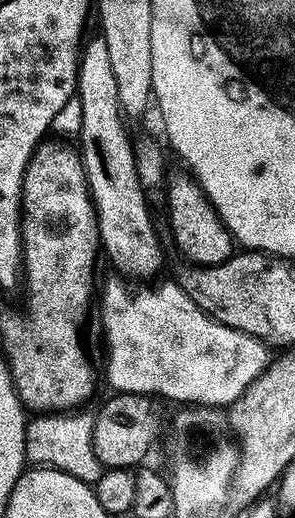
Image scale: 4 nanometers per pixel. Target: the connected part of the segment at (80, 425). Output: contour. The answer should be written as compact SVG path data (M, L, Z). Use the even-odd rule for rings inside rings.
M72 410L58 414L35 414L27 420L25 430L26 463L40 468L56 468L81 481L94 484L100 479L103 467L97 460L93 446L92 434L94 415L87 410Z

